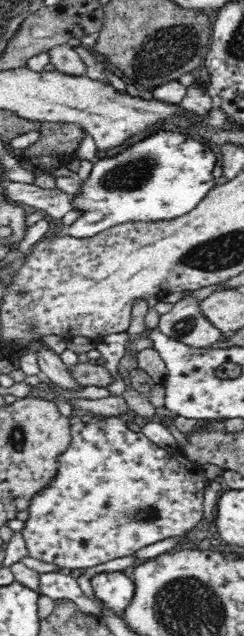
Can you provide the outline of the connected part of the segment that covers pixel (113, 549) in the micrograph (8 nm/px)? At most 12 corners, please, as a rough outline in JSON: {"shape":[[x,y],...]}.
{"shape":[[123,416],[71,426],[28,557],[94,567],[204,518],[209,483]]}

